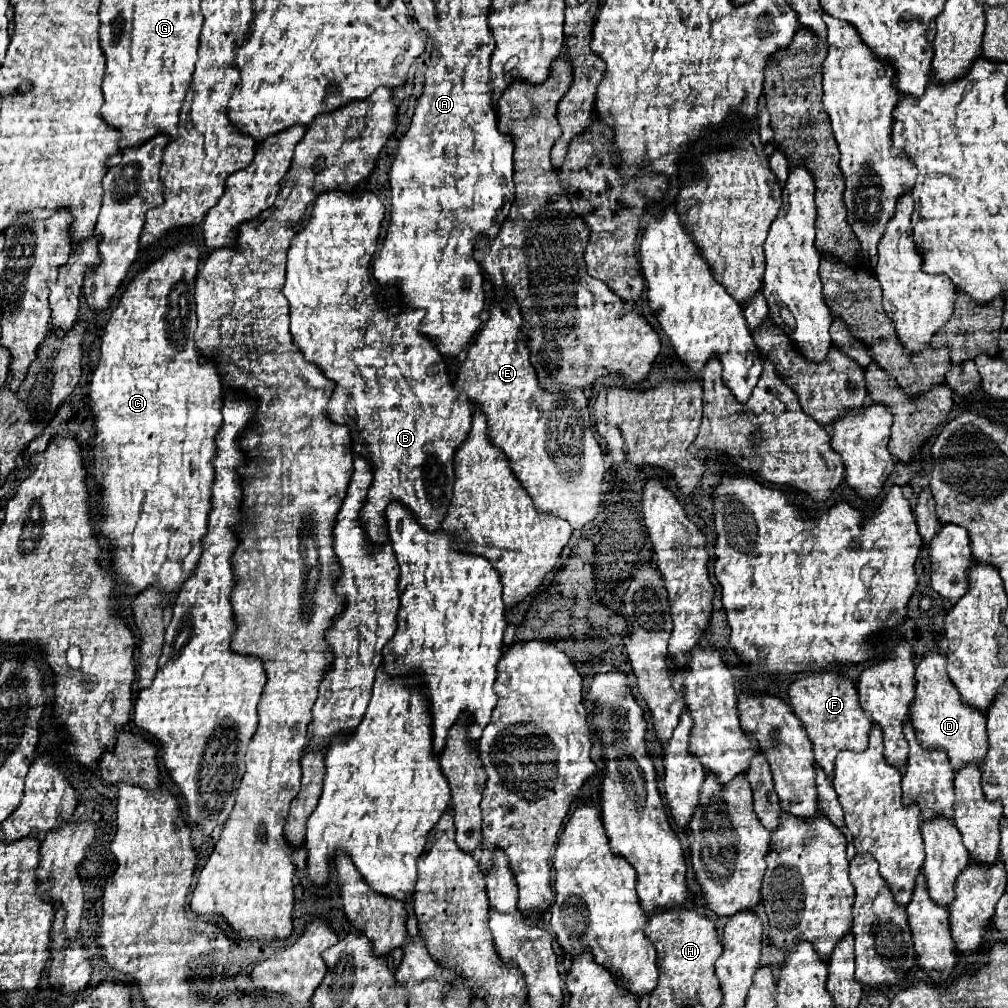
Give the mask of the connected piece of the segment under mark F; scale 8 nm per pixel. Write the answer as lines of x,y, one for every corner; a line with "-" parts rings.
830,672
806,674
804,678
798,678
796,682
790,684
788,696
796,716
802,720
802,726
806,728
808,738
812,740
818,766
824,768
828,778
832,778
834,758
840,750
850,748
862,752
868,746
868,732
872,720
858,702
858,692
854,682
848,682
840,674
830,674

